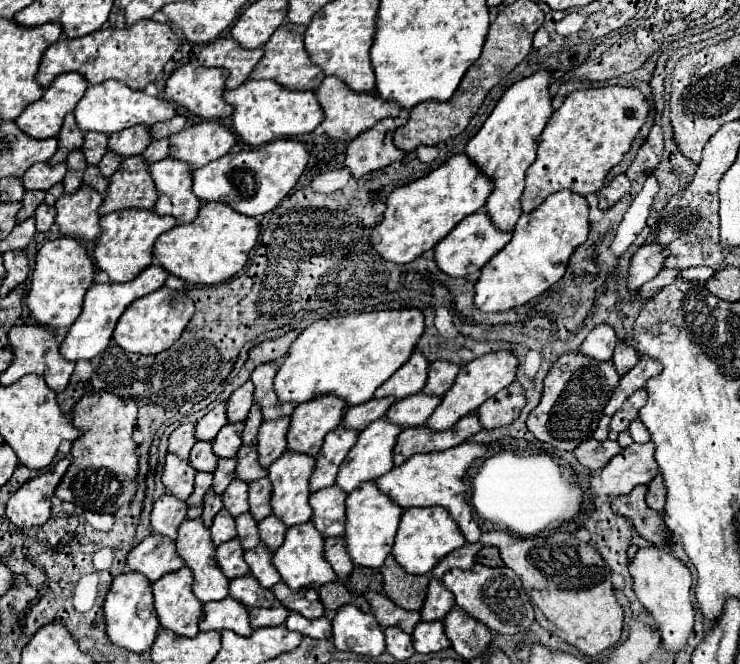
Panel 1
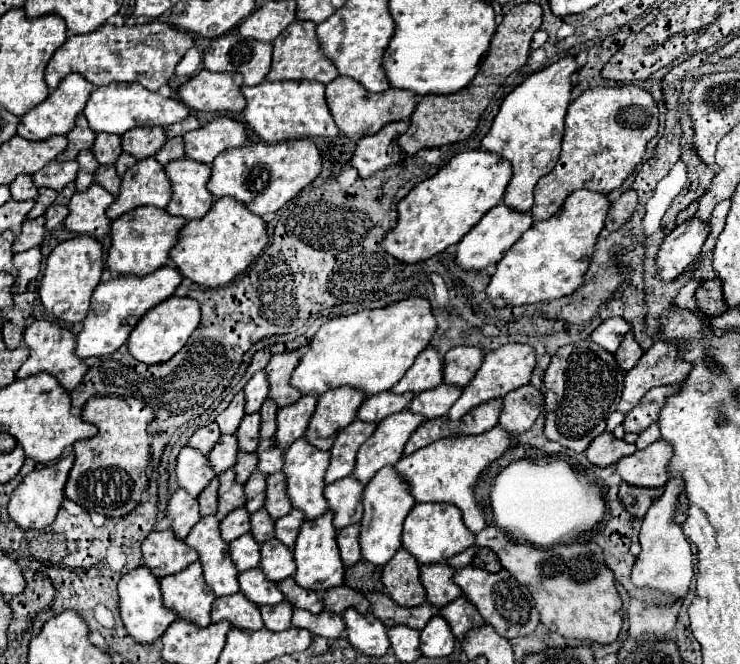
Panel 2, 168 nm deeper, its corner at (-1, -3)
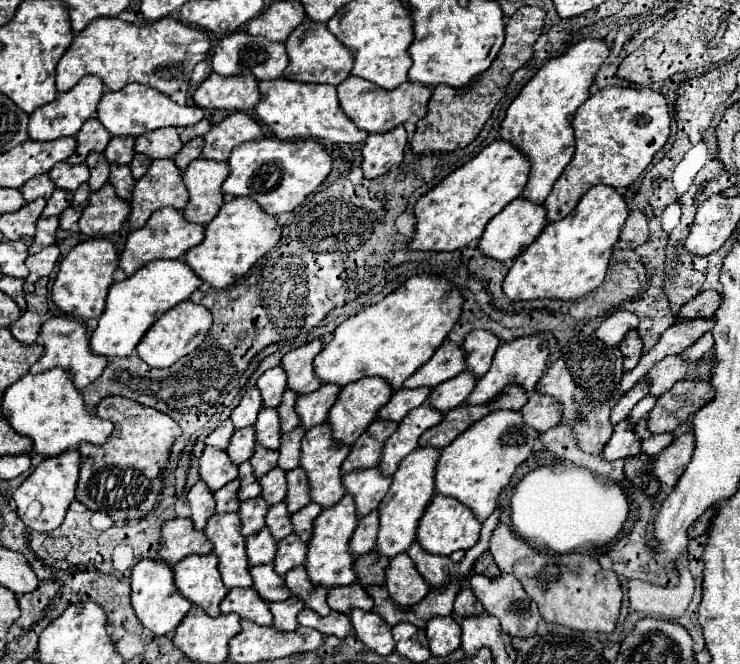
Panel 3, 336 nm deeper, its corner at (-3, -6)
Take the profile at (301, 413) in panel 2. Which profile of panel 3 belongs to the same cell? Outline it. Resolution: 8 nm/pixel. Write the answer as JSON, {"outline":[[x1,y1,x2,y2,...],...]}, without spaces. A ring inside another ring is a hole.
{"outline":[[323,384,317,392,299,396,295,410,301,416,301,424,307,430,313,428,315,424,323,424,327,420,329,408,335,404,339,392,341,392,341,386,337,386,337,384]]}

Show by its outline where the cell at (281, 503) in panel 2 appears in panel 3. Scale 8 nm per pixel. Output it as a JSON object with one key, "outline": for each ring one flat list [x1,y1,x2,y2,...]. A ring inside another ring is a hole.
{"outline":[[295,468,287,472,287,508,289,514,295,514,297,510,305,508,311,498,309,498,309,480,307,480,307,472,303,468]]}

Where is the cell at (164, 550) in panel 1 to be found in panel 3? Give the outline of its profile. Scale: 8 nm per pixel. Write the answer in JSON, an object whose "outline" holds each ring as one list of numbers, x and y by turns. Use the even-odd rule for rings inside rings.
{"outline":[[173,518,163,528,159,560,175,566,189,554,207,554,213,550,203,530,195,530,191,518]]}

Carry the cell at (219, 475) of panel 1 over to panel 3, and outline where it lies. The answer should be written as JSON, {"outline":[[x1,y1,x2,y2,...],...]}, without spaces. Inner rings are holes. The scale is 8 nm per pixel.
{"outline":[[257,444,255,446,255,454,251,458,255,476,257,478,265,476,269,470,273,470,277,466,277,460,279,460,279,452,277,450,269,450,269,448,263,448,261,444]]}

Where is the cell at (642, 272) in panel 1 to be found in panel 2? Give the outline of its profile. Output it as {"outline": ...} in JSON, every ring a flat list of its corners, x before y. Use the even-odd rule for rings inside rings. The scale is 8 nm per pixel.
{"outline":[[685,221,675,227,659,245,655,267,661,281,673,281,681,275,689,263,699,257,699,251,709,235,711,227,703,221]]}

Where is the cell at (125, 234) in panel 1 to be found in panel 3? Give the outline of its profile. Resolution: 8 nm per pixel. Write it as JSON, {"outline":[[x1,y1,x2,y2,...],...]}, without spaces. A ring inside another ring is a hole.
{"outline":[[161,208,157,210,145,224,145,228,139,228,139,230,133,230,127,238,127,244,125,244,125,250,121,254,121,260,119,260,119,268,131,276,135,274,139,268,143,268,147,262,151,260,157,260,157,258,181,258,189,248,201,244,201,240,205,238,205,226,203,224,193,224,193,222,187,222,181,214,181,210,175,210,175,208]]}

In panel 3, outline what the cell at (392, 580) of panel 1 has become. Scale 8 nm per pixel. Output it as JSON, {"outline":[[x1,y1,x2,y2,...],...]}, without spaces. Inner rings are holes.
{"outline":[[405,552,391,558,391,564,387,568,385,586,391,598,403,608,421,602,429,592,429,584,423,580,413,560]]}

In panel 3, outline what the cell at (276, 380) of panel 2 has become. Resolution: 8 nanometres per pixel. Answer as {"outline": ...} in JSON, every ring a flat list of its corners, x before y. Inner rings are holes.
{"outline":[[317,338,283,356,281,366,287,372,289,388,295,390,297,394,315,392,321,386,321,380,313,372,313,358,321,352,321,348,323,348,323,340]]}

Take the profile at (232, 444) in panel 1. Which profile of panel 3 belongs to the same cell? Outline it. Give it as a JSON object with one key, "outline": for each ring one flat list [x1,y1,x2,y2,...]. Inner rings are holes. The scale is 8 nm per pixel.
{"outline":[[263,408,257,418,257,442,265,448,277,450,281,444,281,420,277,408]]}

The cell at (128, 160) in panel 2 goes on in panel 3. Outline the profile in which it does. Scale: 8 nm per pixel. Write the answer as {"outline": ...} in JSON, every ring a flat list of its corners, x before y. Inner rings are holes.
{"outline":[[135,154,135,158,133,158,133,162,131,162,129,168,131,168,131,172,133,172,133,178,139,180,141,176,147,174,149,166,151,166,151,158,147,158,145,154]]}

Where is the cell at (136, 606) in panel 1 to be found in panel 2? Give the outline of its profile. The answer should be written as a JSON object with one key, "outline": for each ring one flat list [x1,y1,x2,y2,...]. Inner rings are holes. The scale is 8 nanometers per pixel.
{"outline":[[137,567,137,569,129,571,127,575,123,575,119,585,117,585,117,591,119,591,121,621,123,621,123,625,127,629,127,635,133,637,135,641,153,643,175,621,175,613,163,609,161,591,159,591,159,579,147,567]]}

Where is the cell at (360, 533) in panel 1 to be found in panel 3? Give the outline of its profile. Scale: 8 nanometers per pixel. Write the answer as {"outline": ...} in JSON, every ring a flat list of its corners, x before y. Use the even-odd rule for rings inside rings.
{"outline":[[417,448,411,452,399,466,399,470,393,476,393,484,385,496,385,500,379,504,379,534,377,534,377,550,385,552,385,556,393,558,401,552,405,552,415,536,419,520,429,506,429,502,435,496,435,468,437,460,441,456,439,448]]}

